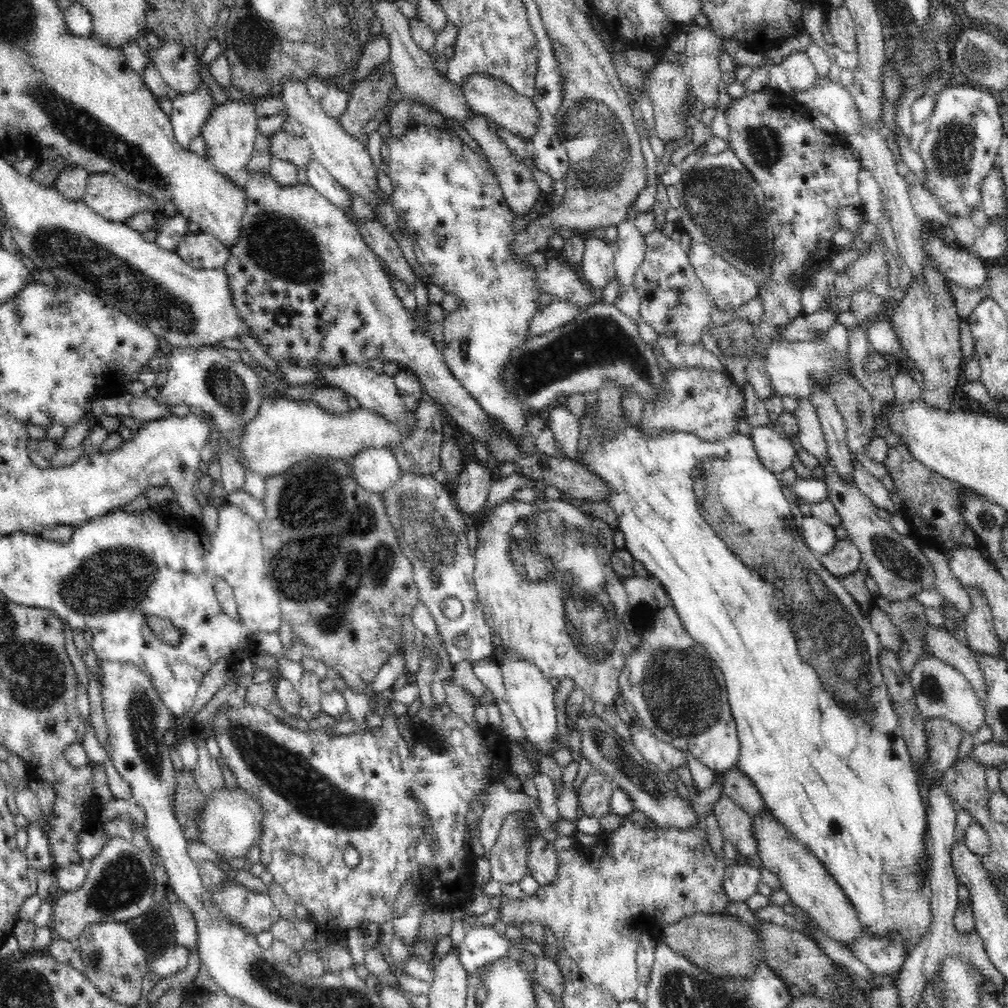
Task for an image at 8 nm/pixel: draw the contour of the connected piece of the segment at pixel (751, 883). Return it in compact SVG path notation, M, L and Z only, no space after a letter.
M730 863L726 874L723 875L723 892L729 902L745 902L752 894L756 894L760 884L762 872L760 866L747 863Z

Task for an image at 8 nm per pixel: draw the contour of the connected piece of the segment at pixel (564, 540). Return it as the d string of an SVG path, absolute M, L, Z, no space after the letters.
M543 498L536 500L532 504L526 504L526 502L519 502L518 500L504 502L500 506L496 506L475 529L479 539L474 554L475 589L478 591L479 601L483 607L487 628L490 628L491 634L498 634L501 638L501 646L498 651L507 650L507 652L519 656L521 660L531 662L535 668L540 669L548 678L556 677L560 679L560 676L568 676L568 678L574 680L576 687L584 690L584 694L588 698L596 702L602 702L604 705L610 703L615 698L615 695L620 692L620 675L622 674L624 664L629 660L630 654L635 649L628 641L628 629L623 621L623 617L627 612L627 592L622 585L620 576L618 576L618 573L610 564L613 552L618 550L615 546L615 531L598 516L580 512L576 506L572 506L568 500L562 498L558 500Z

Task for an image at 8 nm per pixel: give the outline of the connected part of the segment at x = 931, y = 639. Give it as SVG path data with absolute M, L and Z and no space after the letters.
M929 625L925 636L925 646L931 652L930 656L956 667L972 685L980 704L982 706L986 704L986 681L984 681L978 659L974 657L974 653L967 644L956 640L950 631Z

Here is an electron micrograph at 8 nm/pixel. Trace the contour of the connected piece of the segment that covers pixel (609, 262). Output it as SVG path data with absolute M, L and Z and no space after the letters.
M585 236L582 278L595 290L603 289L615 279L614 255L615 248L608 241Z

